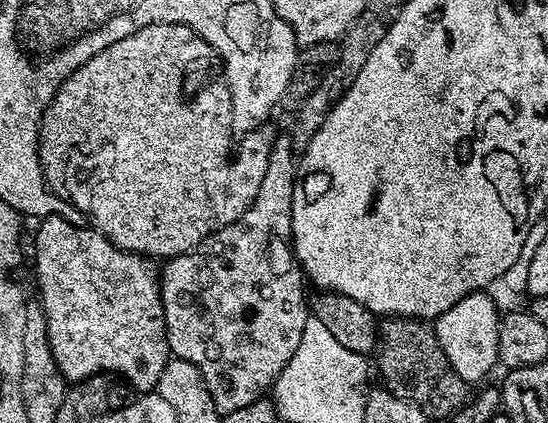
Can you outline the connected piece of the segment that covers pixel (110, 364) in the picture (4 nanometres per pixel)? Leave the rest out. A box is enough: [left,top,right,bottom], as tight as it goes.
[32,216,172,391]

